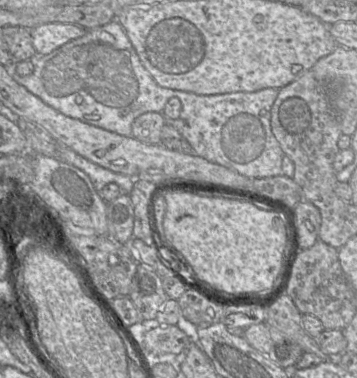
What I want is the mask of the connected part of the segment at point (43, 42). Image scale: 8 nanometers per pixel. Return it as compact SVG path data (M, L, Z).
M46 23L31 30L37 56L50 54L65 43L83 36L87 29L69 23Z

